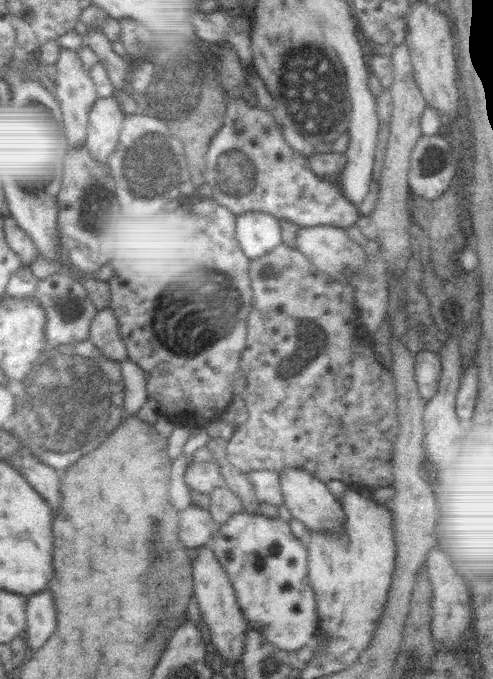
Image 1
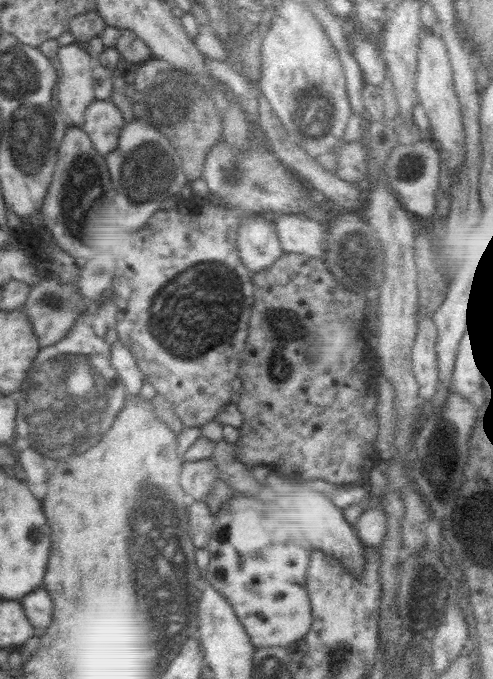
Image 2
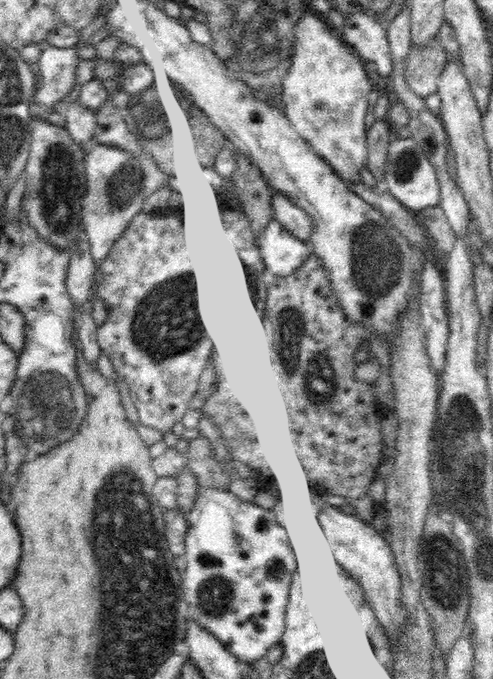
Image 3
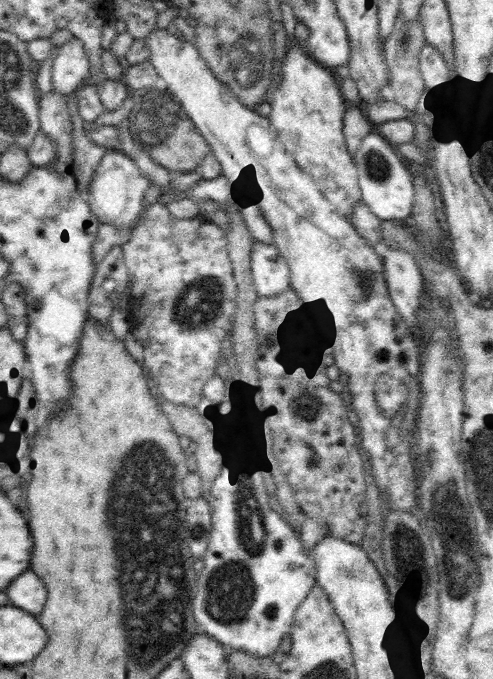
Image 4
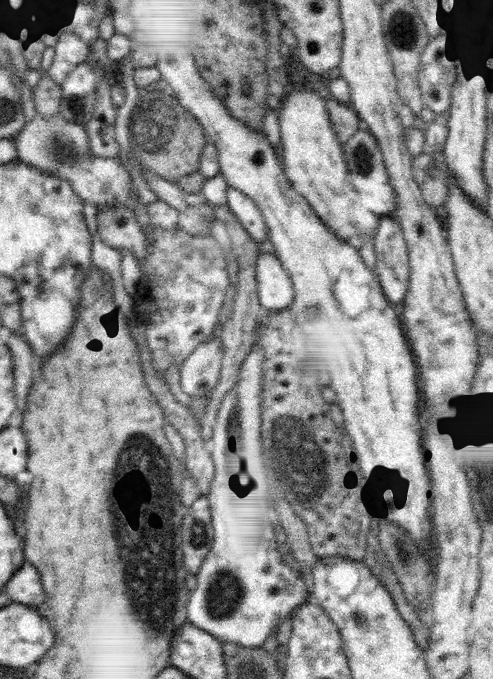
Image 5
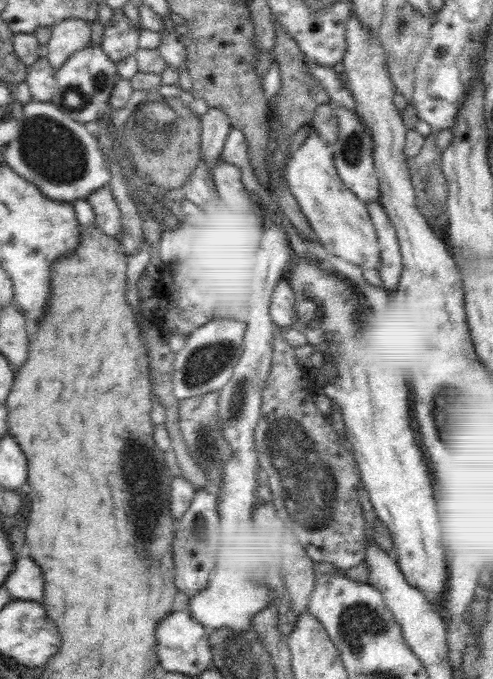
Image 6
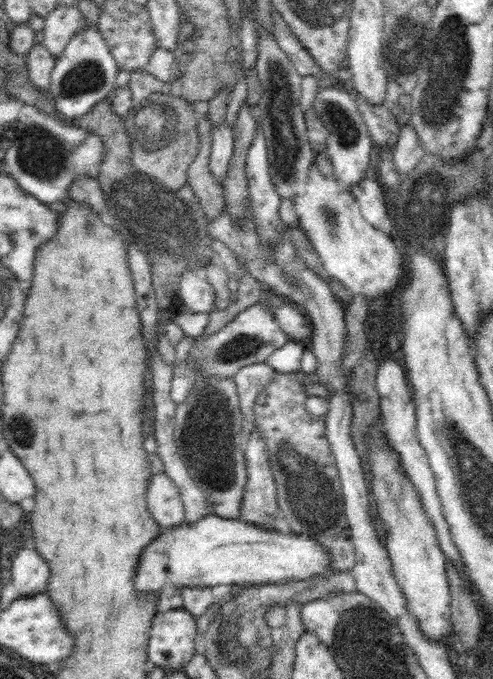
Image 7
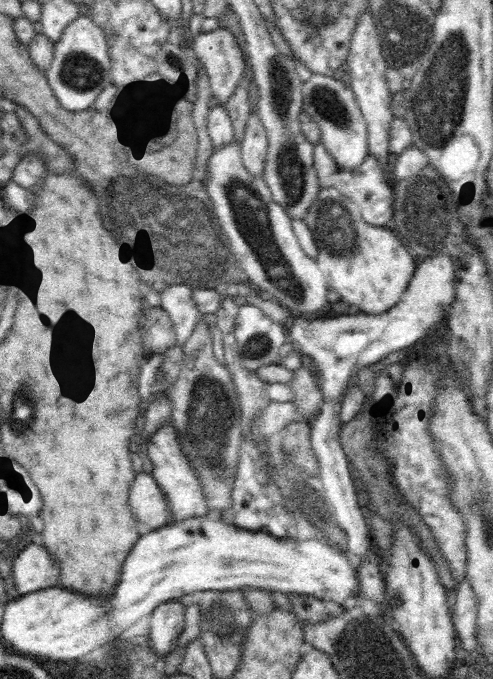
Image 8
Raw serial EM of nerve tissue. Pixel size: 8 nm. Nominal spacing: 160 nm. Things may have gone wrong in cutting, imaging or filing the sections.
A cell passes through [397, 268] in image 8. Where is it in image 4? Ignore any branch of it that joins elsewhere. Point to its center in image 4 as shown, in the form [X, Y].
[308, 108]

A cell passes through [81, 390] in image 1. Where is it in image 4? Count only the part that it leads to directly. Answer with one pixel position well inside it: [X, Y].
[43, 226]

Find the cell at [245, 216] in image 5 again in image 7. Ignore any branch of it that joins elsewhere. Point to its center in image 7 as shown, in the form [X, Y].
[223, 138]

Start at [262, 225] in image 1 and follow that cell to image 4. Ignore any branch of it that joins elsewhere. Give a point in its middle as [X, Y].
[271, 274]

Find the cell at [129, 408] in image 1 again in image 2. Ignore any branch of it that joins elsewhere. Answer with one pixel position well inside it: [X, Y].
[122, 359]

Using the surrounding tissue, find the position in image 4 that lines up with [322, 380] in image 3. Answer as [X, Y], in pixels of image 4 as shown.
[313, 383]

